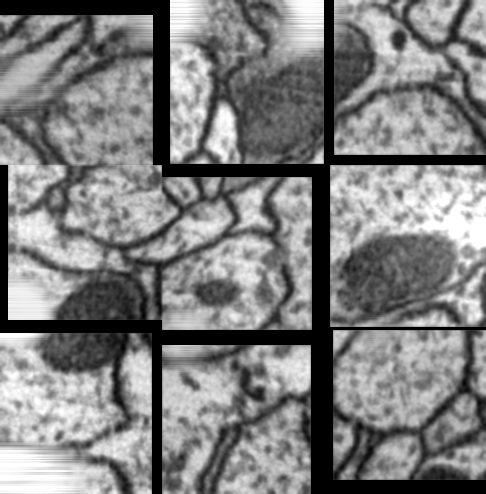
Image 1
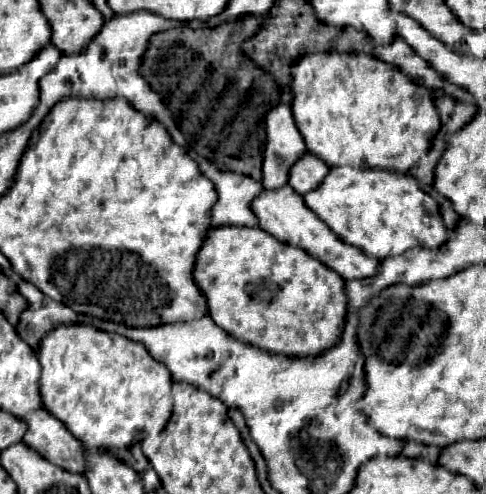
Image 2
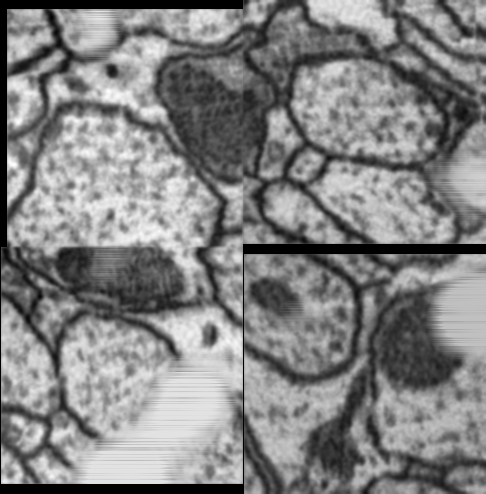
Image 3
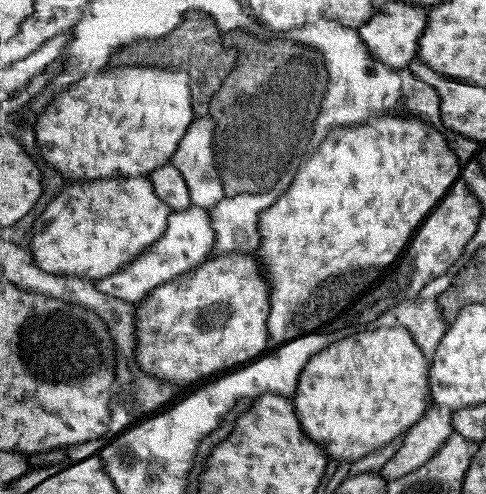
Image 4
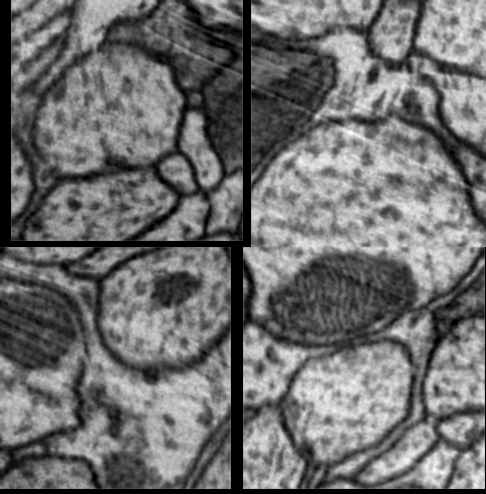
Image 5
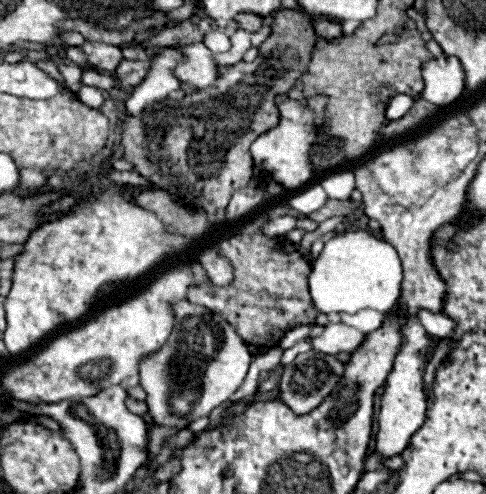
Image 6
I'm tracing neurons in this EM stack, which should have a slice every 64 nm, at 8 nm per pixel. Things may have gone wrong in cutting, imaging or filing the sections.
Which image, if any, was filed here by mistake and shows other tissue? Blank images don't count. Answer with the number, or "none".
6

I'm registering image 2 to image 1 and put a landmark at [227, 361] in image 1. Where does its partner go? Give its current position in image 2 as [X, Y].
[238, 348]

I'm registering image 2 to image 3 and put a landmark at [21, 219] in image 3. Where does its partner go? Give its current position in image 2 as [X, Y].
[12, 214]

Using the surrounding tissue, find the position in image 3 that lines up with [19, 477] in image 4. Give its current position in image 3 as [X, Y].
[459, 492]

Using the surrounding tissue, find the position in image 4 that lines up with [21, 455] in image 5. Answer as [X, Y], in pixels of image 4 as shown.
[31, 462]

